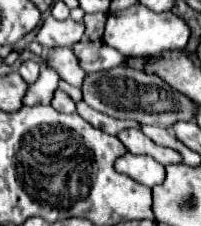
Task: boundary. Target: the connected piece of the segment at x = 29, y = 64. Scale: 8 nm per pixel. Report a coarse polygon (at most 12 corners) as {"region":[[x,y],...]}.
{"region":[[22,61],[18,73],[24,81],[34,83],[40,63]]}

